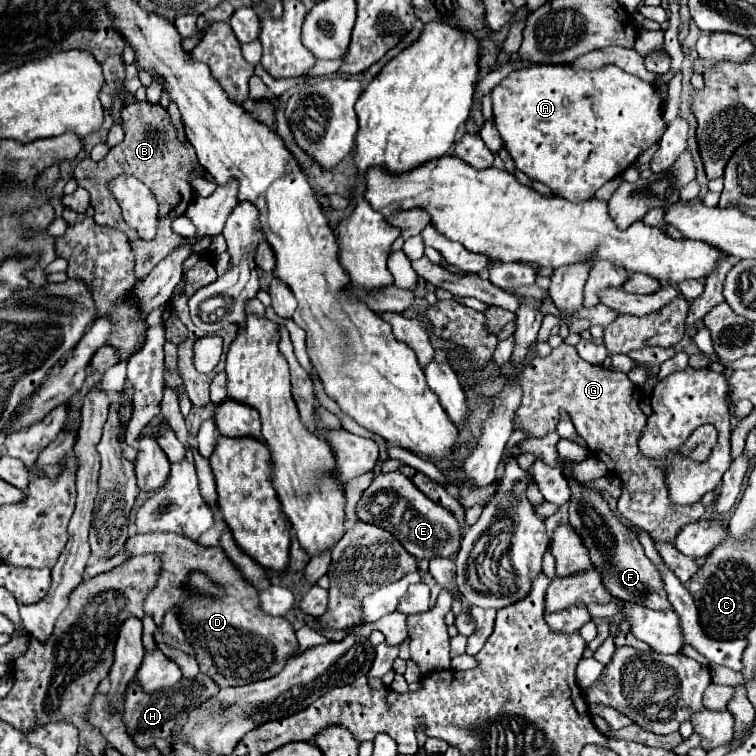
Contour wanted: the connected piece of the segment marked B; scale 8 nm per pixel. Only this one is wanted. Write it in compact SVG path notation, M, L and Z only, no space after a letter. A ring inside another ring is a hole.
M134 102L122 108L122 120L124 120L124 132L126 138L122 144L114 146L108 156L100 162L78 162L78 166L74 168L74 178L78 182L80 188L90 192L90 202L94 206L94 220L100 226L112 226L118 228L122 232L126 232L128 236L132 236L132 244L134 244L134 254L136 254L136 274L138 276L146 276L148 272L152 272L152 268L166 258L170 252L176 250L176 246L184 240L182 236L174 234L170 224L174 222L174 218L178 218L180 214L186 212L190 200L194 198L192 194L192 186L190 186L190 170L194 166L200 166L194 154L194 148L182 146L180 140L176 138L176 130L170 124L170 116L162 106L150 106L148 102ZM120 174L128 174L138 178L140 182L144 182L150 192L154 194L160 210L158 210L158 226L156 226L156 236L154 240L146 242L142 238L136 236L134 230L130 230L130 226L124 222L120 206L116 204L116 200L112 198L112 194L108 192L108 182Z

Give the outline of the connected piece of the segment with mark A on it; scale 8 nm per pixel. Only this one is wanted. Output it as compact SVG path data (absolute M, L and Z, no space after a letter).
M610 64L600 70L574 70L570 66L530 66L508 74L492 92L494 124L500 132L504 148L512 156L516 168L530 180L546 184L552 194L570 202L594 198L594 192L608 180L616 178L636 158L656 144L664 134L662 102L652 84L622 72Z

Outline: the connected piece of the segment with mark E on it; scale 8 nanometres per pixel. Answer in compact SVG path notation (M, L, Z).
M388 472L388 474L378 474L376 480L372 480L372 484L364 490L362 498L356 504L356 514L358 520L374 524L384 528L386 532L390 532L392 536L396 536L396 540L408 550L408 554L416 556L416 560L432 560L436 556L440 558L454 558L456 552L460 550L460 542L462 542L462 534L460 534L460 524L454 518L452 512L448 512L446 508L440 508L440 504L428 500L412 482L406 480L404 474L400 472Z

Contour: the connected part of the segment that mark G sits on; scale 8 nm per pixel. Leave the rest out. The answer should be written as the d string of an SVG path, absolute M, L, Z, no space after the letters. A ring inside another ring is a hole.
M560 344L547 357L526 360L518 370L518 382L524 396L522 406L516 410L516 430L526 430L530 436L544 436L556 430L560 408L570 412L572 424L588 442L590 454L602 460L610 472L616 472L614 476L622 478L624 490L618 500L618 514L628 520L626 524L646 530L656 542L674 542L674 536L682 526L700 520L704 506L672 504L668 500L660 464L652 464L652 460L640 452L638 440L646 424L646 416L640 410L642 394L624 372L588 364L580 358L574 346Z

